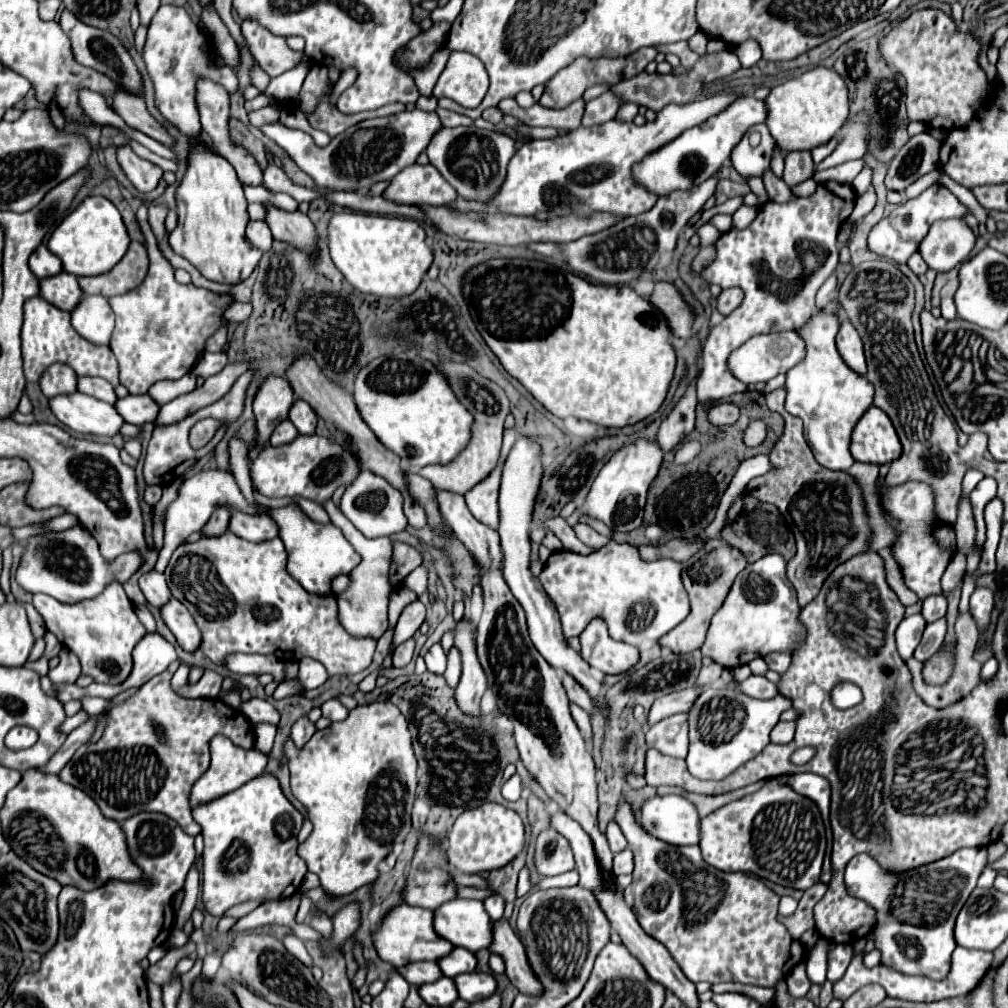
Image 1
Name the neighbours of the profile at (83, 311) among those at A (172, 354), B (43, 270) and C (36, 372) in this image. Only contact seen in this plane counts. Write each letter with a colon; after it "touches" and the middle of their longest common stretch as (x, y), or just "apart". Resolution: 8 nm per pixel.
A: touches (114, 321)
B: apart
C: touches (85, 337)

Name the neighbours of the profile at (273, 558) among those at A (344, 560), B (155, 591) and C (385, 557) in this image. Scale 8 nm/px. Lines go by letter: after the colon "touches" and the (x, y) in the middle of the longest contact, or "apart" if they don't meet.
A: touches (293, 577)
B: touches (167, 584)
C: touches (344, 625)

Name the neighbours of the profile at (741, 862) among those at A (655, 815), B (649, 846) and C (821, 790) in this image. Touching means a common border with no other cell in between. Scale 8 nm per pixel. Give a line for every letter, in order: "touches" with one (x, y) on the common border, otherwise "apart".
A: touches (699, 830)
B: touches (722, 869)
C: touches (805, 795)

